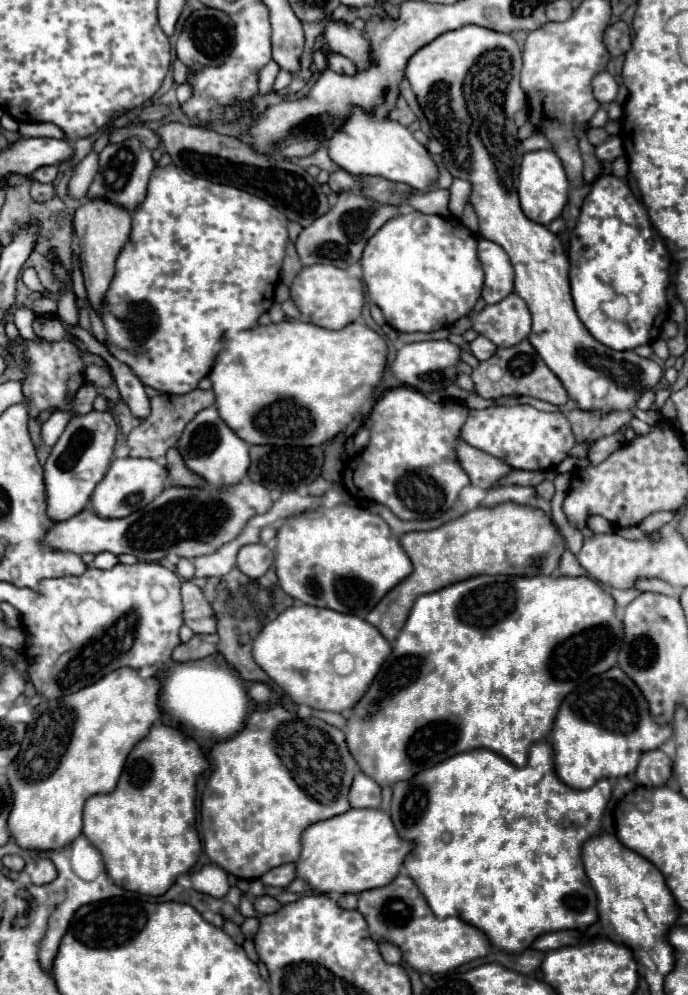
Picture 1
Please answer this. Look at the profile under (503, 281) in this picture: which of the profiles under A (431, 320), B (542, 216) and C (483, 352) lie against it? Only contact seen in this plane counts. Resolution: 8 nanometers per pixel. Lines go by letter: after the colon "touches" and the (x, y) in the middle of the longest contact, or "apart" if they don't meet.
A: touches (480, 265)
B: apart
C: apart

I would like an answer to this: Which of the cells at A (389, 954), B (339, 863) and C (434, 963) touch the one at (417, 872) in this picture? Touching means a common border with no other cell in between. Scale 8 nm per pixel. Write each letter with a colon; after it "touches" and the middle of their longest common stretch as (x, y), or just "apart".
A: apart
B: touches (402, 837)
C: touches (447, 916)

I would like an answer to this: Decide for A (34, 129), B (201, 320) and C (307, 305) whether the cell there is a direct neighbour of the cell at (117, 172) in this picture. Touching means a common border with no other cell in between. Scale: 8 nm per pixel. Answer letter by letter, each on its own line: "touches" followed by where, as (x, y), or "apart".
A: apart
B: touches (146, 191)
C: apart

